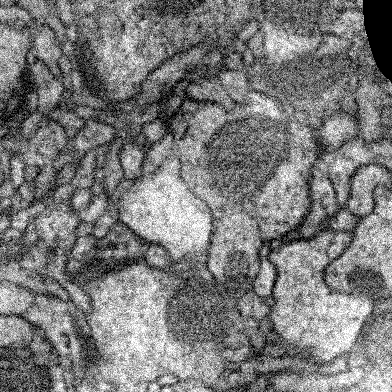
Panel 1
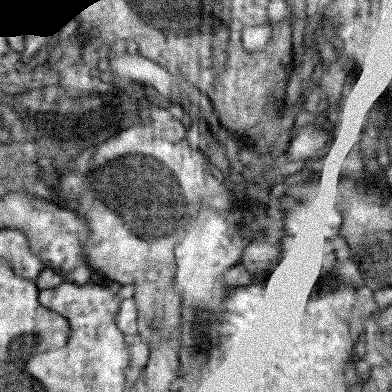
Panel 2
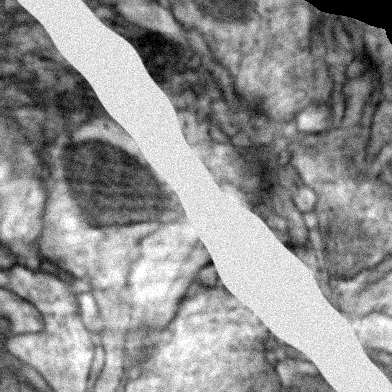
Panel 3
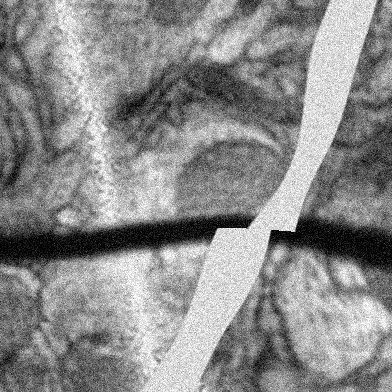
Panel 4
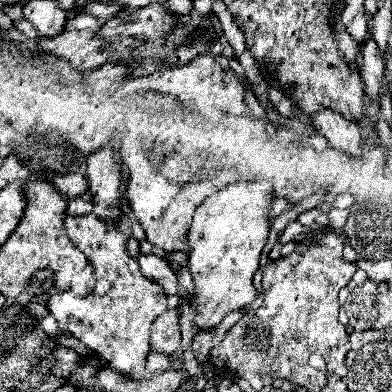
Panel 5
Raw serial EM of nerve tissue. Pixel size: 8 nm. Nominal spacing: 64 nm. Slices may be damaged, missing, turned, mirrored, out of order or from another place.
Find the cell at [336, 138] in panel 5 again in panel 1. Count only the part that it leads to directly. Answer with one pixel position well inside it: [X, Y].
[69, 119]

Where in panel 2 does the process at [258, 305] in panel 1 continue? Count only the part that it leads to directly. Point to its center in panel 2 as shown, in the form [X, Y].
[138, 353]

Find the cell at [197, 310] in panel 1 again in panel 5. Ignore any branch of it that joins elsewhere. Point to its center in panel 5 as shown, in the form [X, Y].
[300, 310]

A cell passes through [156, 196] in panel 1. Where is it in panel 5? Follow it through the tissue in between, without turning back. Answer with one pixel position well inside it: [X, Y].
[232, 228]

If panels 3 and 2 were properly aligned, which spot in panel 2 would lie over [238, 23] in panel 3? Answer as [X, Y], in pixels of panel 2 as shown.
[203, 34]

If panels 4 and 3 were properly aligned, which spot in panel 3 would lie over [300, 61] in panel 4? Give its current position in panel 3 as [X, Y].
[32, 55]

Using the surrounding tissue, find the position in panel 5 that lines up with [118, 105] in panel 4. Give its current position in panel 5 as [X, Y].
[279, 71]

